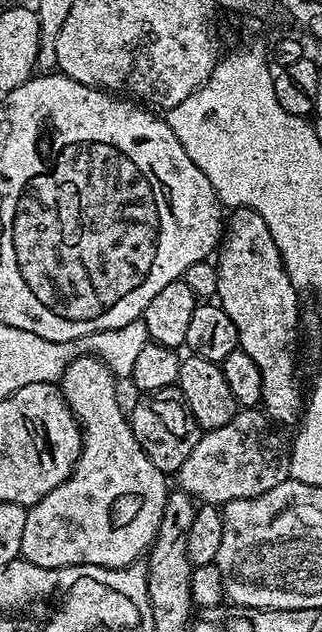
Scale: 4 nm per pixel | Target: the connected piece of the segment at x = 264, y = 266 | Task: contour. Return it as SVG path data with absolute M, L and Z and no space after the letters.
M235 209L225 218L224 236L216 250L218 267L217 304L228 311L228 319L236 323L238 328L238 348L245 351L260 367L262 380L261 408L270 421L279 426L293 426L304 412L304 393L298 390L298 365L294 362L293 345L298 341L298 297L295 289L282 266L282 256L276 247L276 239L272 239L272 231L268 231L268 223L256 211L251 209Z

